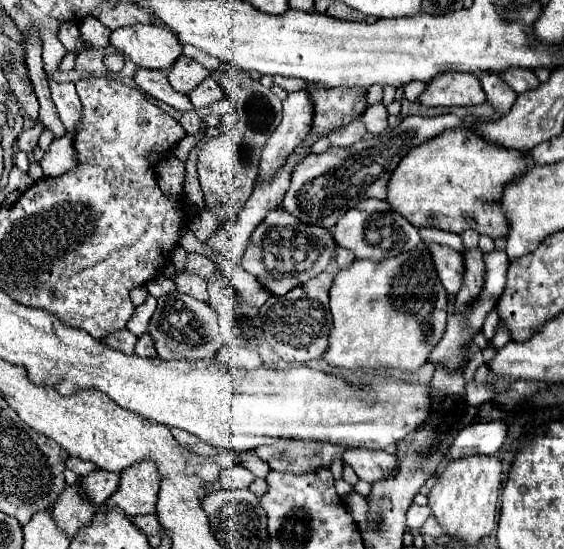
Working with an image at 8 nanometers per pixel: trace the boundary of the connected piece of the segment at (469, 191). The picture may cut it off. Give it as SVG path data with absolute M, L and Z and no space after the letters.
M451 129L443 131L443 135L431 139L429 143L415 147L415 151L409 151L401 159L395 175L391 175L391 183L387 183L387 203L391 203L391 207L395 207L395 211L399 211L399 215L403 215L417 229L435 227L451 233L463 233L467 227L491 239L499 239L507 235L505 215L501 207L497 207L501 201L501 191L515 175L521 175L525 169L527 157L523 151L489 145L471 129Z

